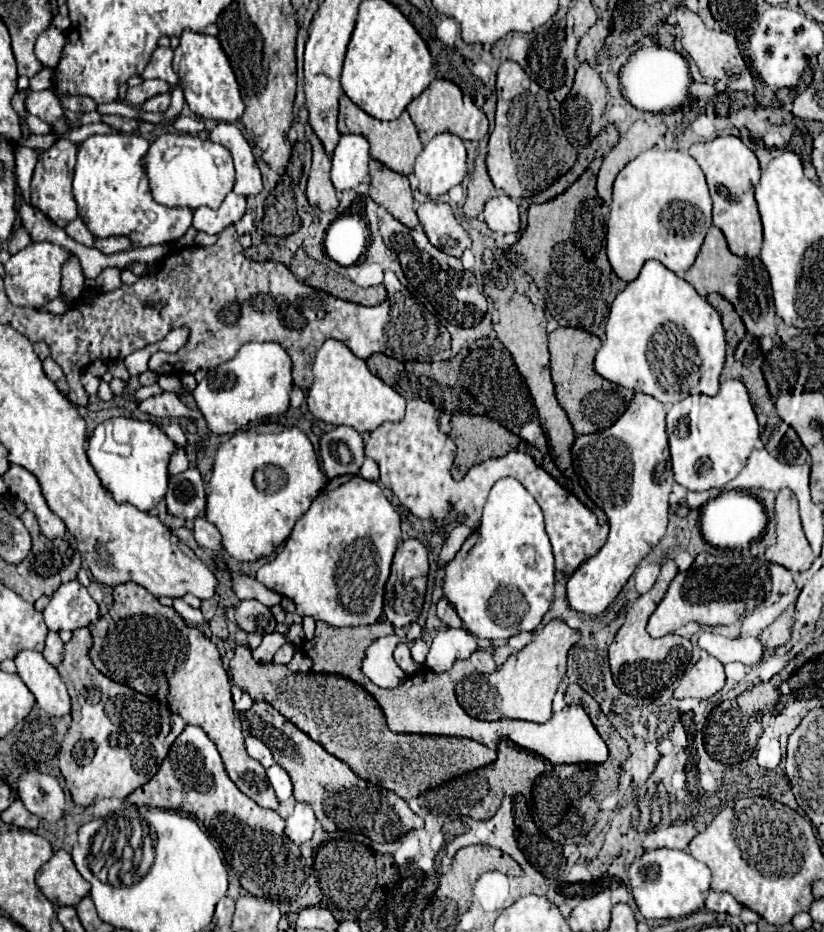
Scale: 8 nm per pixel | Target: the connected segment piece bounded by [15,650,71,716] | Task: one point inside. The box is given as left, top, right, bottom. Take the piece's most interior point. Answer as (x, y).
(40, 677)

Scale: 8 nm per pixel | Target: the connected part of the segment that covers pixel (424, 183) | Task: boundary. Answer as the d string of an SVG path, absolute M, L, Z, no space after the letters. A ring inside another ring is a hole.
M455 134L435 136L425 150L419 154L415 164L415 176L419 178L419 192L437 200L447 194L453 186L461 184L467 166L465 166L465 146L463 140Z

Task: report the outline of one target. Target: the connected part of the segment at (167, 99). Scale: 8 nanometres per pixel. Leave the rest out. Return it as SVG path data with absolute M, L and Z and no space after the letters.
M165 92L165 94L157 94L153 98L149 98L145 104L143 104L143 110L145 112L165 112L171 104L171 94Z

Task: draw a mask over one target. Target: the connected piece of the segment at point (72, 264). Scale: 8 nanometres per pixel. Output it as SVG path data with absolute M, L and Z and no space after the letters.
M73 256L65 266L63 266L63 280L61 280L61 296L67 298L69 302L77 302L83 296L85 290L85 278L79 266L79 260Z

